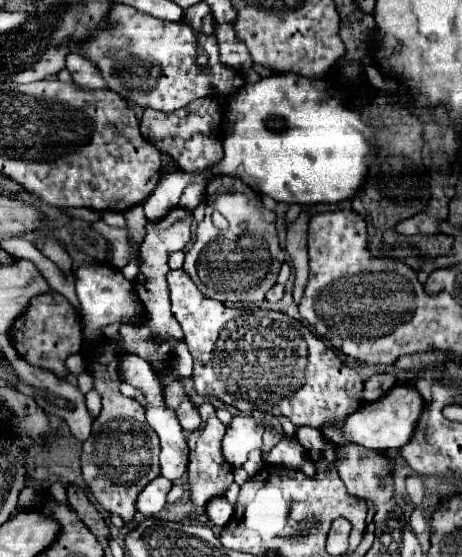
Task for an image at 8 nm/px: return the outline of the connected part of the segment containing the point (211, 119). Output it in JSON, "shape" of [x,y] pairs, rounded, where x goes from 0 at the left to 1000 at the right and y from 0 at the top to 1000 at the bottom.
{"shape":[[[429,178],[416,189],[390,192],[390,196],[372,199],[372,203],[351,203],[351,199],[338,199],[338,196],[316,196],[312,210],[303,217],[307,242],[316,250],[325,250],[325,242],[329,242],[342,253],[346,271],[364,275],[394,307],[442,307],[442,303],[459,300],[463,293],[472,293],[481,285],[481,239],[476,239],[476,224],[481,224],[481,192],[463,178]]]}

